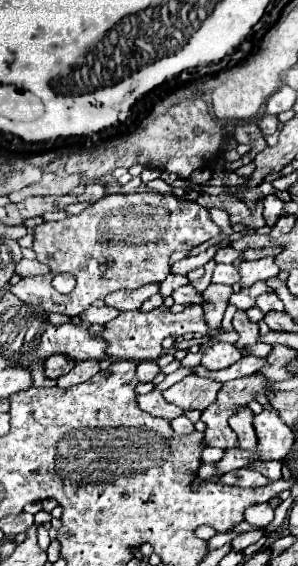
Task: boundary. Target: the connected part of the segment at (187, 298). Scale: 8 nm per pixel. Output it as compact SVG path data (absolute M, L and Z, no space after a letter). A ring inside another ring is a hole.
M190 284L188 286L182 286L178 288L174 294L172 294L174 302L182 304L182 306L190 306L190 304L204 304L204 298L202 294L198 294Z

